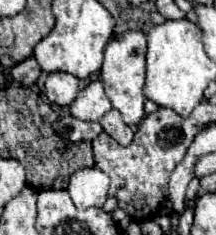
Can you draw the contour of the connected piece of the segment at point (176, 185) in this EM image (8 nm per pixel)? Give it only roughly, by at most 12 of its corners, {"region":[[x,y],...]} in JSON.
{"region":[[177,169],[169,177],[169,199],[183,213],[185,191],[195,169]]}

